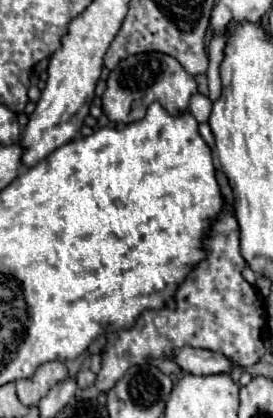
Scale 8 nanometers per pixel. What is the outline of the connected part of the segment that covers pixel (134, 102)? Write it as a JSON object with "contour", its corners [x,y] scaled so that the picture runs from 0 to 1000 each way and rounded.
{"contour":[[[495,129],[458,139],[392,187],[392,215],[377,220],[377,268],[407,292],[480,297],[531,278],[538,254],[582,244],[619,273],[648,273],[692,254],[692,234],[722,220],[714,187],[670,167],[670,158],[612,129]]]}

